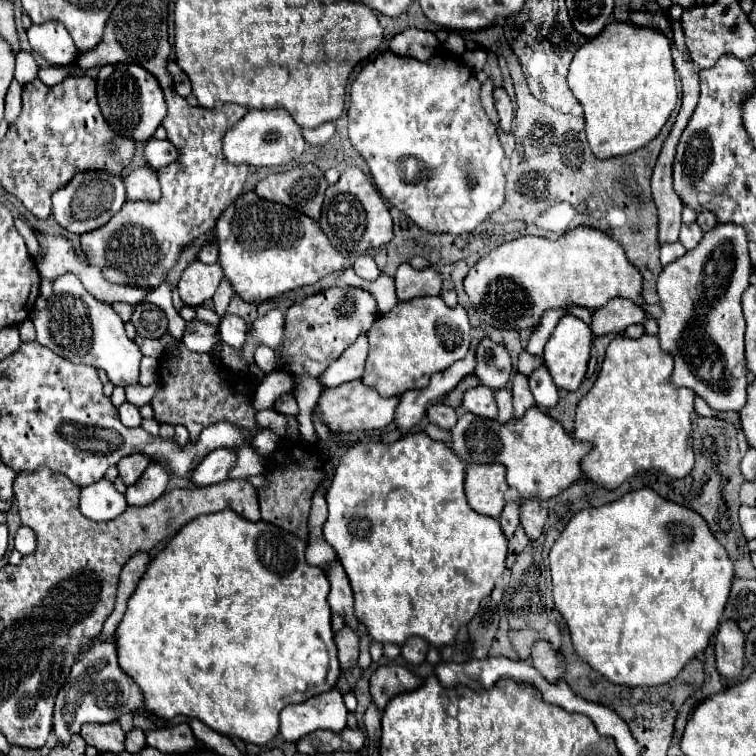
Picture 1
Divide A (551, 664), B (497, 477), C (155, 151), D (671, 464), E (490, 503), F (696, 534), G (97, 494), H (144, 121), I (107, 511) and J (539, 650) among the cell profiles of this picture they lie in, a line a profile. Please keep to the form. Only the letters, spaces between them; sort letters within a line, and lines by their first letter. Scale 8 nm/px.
A J
B E
C
D
F
G I
H

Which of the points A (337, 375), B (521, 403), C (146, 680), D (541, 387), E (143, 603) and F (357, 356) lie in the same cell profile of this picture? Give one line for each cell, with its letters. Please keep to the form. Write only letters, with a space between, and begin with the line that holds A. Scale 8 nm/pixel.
A F
B
C E
D

